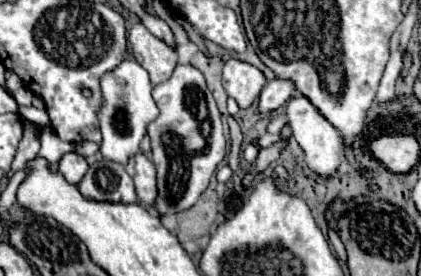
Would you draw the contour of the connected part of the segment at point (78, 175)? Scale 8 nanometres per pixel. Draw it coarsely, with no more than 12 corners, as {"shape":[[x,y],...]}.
{"shape":[[74,152],[62,156],[58,170],[70,184],[78,184],[88,162]]}

